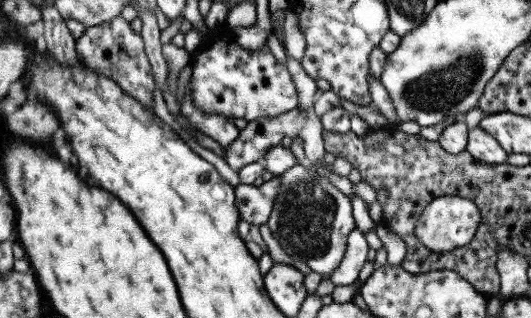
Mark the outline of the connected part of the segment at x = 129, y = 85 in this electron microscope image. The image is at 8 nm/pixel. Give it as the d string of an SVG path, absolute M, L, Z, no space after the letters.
M119 16L85 28L83 34L75 40L75 50L77 60L83 67L115 81L123 93L131 96L139 105L152 109L154 77L144 53L141 36L130 29L127 21Z

